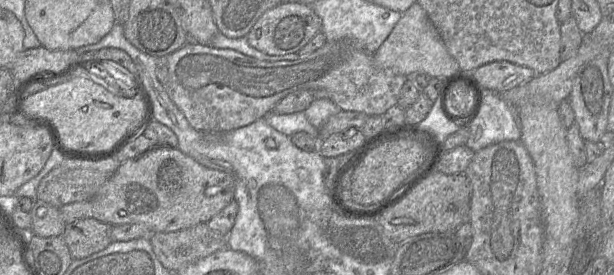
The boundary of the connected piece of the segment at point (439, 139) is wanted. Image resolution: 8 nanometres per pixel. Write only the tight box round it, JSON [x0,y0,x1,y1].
[415,99,465,147]

